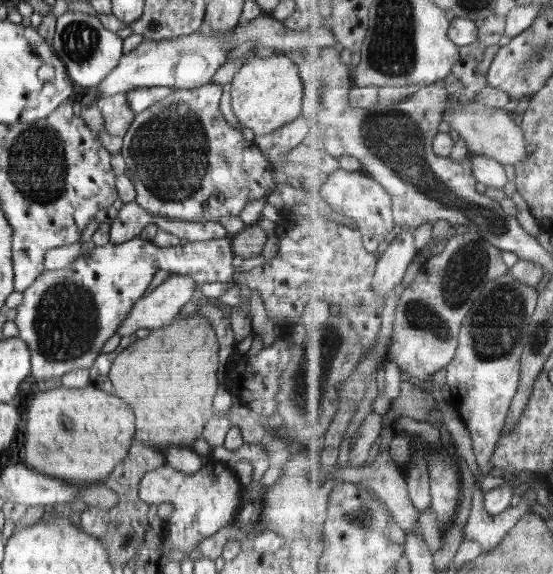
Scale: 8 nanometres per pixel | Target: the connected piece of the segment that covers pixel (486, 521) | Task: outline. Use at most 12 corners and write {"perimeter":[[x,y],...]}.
{"perimeter":[[474,488],[466,538],[496,549],[529,513],[522,504],[492,515]]}

